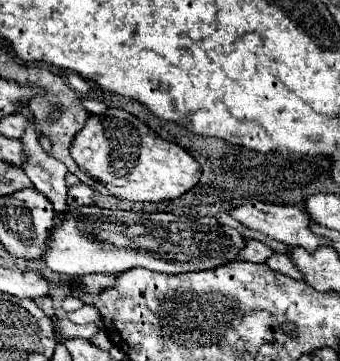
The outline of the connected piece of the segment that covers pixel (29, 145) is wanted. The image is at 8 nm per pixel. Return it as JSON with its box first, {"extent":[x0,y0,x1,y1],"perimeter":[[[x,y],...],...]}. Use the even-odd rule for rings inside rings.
{"extent":[20,116,68,214],"perimeter":[[[30,116],[28,126],[20,138],[20,142],[24,146],[24,154],[26,154],[22,170],[32,180],[34,188],[46,194],[46,198],[52,202],[54,210],[58,214],[62,214],[62,212],[66,212],[66,190],[68,188],[66,188],[64,176],[68,170],[60,160],[56,160],[44,152],[38,138],[40,138],[40,134],[36,130],[36,120]]]}

